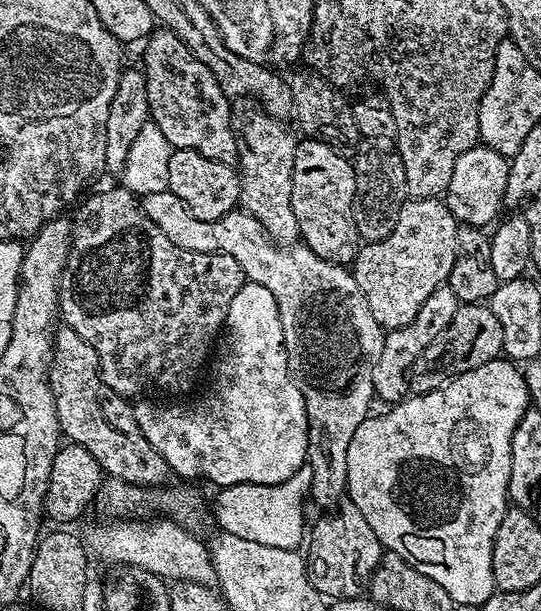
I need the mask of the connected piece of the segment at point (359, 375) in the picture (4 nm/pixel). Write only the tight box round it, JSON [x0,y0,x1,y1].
[141,190,386,509]

